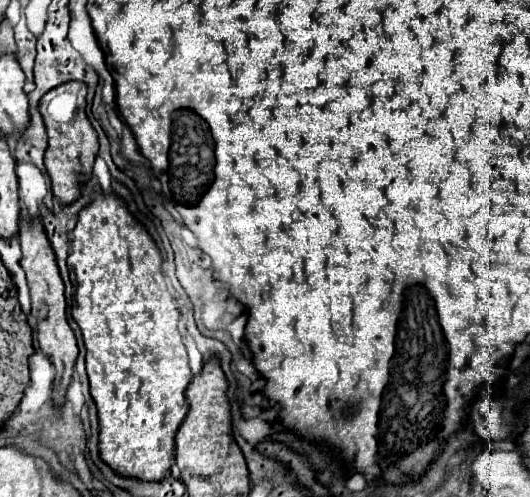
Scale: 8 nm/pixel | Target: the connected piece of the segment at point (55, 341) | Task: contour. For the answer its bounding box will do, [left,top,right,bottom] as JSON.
[20,218,78,404]

